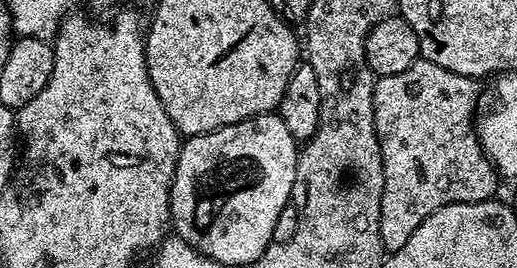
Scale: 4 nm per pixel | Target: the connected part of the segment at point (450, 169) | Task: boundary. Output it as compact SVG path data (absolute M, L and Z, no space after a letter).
M417 60L409 68L405 68L405 72L384 74L376 81L373 88L373 124L377 128L377 140L381 144L381 164L385 172L385 184L381 192L381 220L379 221L381 224L381 244L384 251L390 252L405 248L409 236L413 236L413 232L417 232L417 228L421 228L424 220L433 216L433 212L437 212L449 204L454 202L485 202L496 197L495 189L498 188L499 182L501 183L501 175L495 169L495 165L491 163L487 153L483 151L477 133L477 109L475 110L475 105L479 102L479 86L480 83L476 79L466 78L457 72L449 72L437 64L422 60Z

